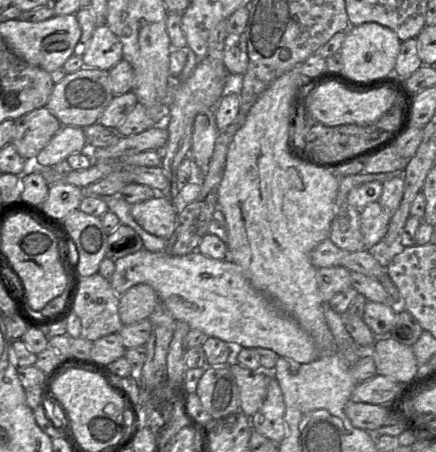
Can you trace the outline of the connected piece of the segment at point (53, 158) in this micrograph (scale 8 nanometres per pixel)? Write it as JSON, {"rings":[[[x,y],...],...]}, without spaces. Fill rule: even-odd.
{"rings":[[[62,126],[52,137],[49,143],[38,153],[34,159],[35,166],[51,166],[59,163],[73,153],[88,152],[95,148],[89,148],[86,144],[83,128],[79,126]]]}

